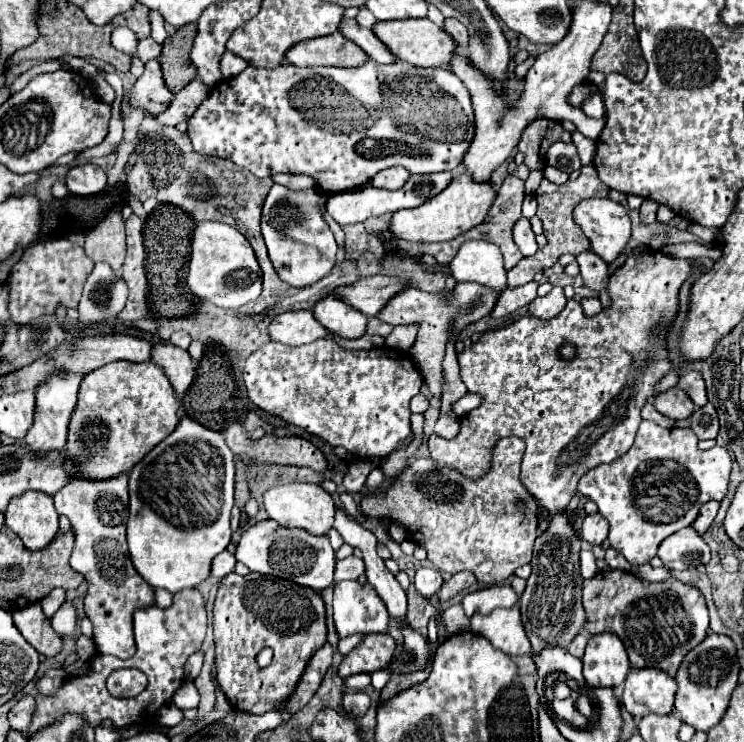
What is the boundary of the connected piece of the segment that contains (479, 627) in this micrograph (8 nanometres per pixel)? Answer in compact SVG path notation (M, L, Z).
M519 606L509 610L497 608L489 616L473 616L471 630L485 636L497 650L503 650L509 656L527 654L531 650L531 642L521 624Z

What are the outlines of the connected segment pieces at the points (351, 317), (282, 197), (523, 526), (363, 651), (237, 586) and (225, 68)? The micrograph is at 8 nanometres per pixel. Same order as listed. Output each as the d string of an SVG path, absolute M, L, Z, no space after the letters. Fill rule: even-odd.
M333 292L315 304L313 314L331 334L339 334L343 338L359 338L365 334L367 316L353 310L347 302L341 302Z
M275 184L267 194L267 200L263 206L261 230L263 230L263 238L269 250L269 258L275 266L275 272L289 286L303 288L303 286L315 284L317 280L327 276L335 264L337 242L319 212L319 206L325 202L327 198L317 188L293 192L285 186Z
M501 438L501 442L497 442L497 446L493 448L491 470L479 480L463 478L457 470L451 470L447 466L437 468L437 464L433 464L431 460L417 458L405 468L401 478L391 484L385 496L365 496L361 500L361 510L367 516L403 522L407 526L409 540L425 546L431 564L441 572L455 574L467 570L473 572L475 578L485 586L501 584L515 572L515 568L531 562L533 542L537 538L539 506L533 496L525 492L519 480L523 450L525 442L521 442L521 438Z
M385 632L365 634L365 638L343 658L337 674L341 678L349 678L359 672L371 674L383 668L385 664L389 664L393 656L393 648L395 648L395 640Z
M231 572L221 578L215 598L213 636L217 682L225 696L235 710L265 714L289 698L309 658L325 644L325 604L307 586L255 572L247 576ZM261 648L273 650L273 662L267 668L259 668L255 660Z
M225 52L221 58L221 72L225 78L233 78L235 74L239 74L241 70L247 68L247 62L243 58L237 58L235 54Z

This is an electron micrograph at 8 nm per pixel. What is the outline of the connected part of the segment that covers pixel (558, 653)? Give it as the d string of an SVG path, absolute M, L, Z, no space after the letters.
M553 648L553 650L543 650L539 656L533 658L537 664L537 674L539 680L545 680L551 674L565 674L569 678L579 682L579 686L586 686L586 681L582 674L582 661L563 648Z

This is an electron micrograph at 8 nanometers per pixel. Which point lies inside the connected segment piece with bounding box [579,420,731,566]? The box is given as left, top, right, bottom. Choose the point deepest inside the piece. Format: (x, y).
(657, 487)

